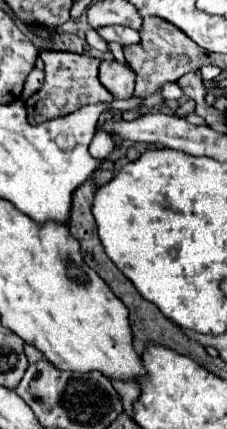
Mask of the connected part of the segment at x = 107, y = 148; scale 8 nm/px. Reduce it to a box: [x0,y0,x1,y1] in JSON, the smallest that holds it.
[89,131,115,159]

